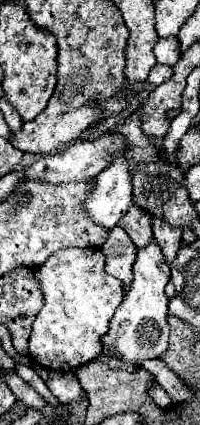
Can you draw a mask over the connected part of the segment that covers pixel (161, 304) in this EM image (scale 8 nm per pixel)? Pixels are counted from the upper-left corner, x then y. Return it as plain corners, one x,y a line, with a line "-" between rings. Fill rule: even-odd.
151,242
145,248
137,250
137,260
133,264
133,282
125,292
121,306
109,322
109,332
103,336
103,352
97,356
109,370
119,370
123,362
139,366
143,360
159,360
167,352
169,340
169,322
167,322
167,304
163,288
169,282
169,268
165,264
165,256
161,248
-
107,350
117,350
117,354
109,356

